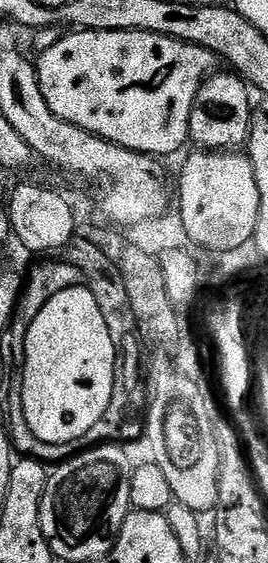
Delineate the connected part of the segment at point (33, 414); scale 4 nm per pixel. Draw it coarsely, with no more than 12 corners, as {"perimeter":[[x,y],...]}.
{"perimeter":[[86,285],[25,336],[25,420],[82,440],[113,400],[115,345]]}

